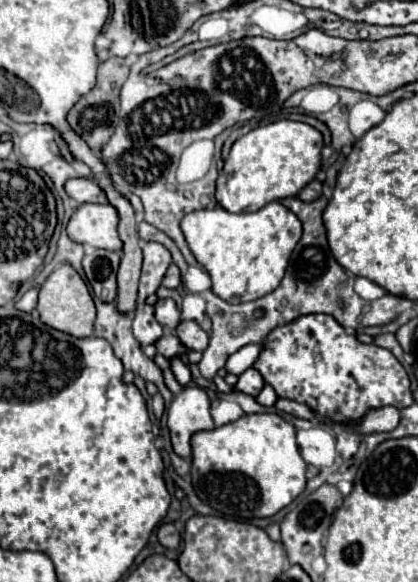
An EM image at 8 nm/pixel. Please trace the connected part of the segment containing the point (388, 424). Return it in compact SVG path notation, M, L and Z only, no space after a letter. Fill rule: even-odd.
M384 406L378 410L370 410L364 420L354 428L356 432L362 434L372 434L372 432L390 432L398 426L398 422L402 420L400 410L394 406Z

